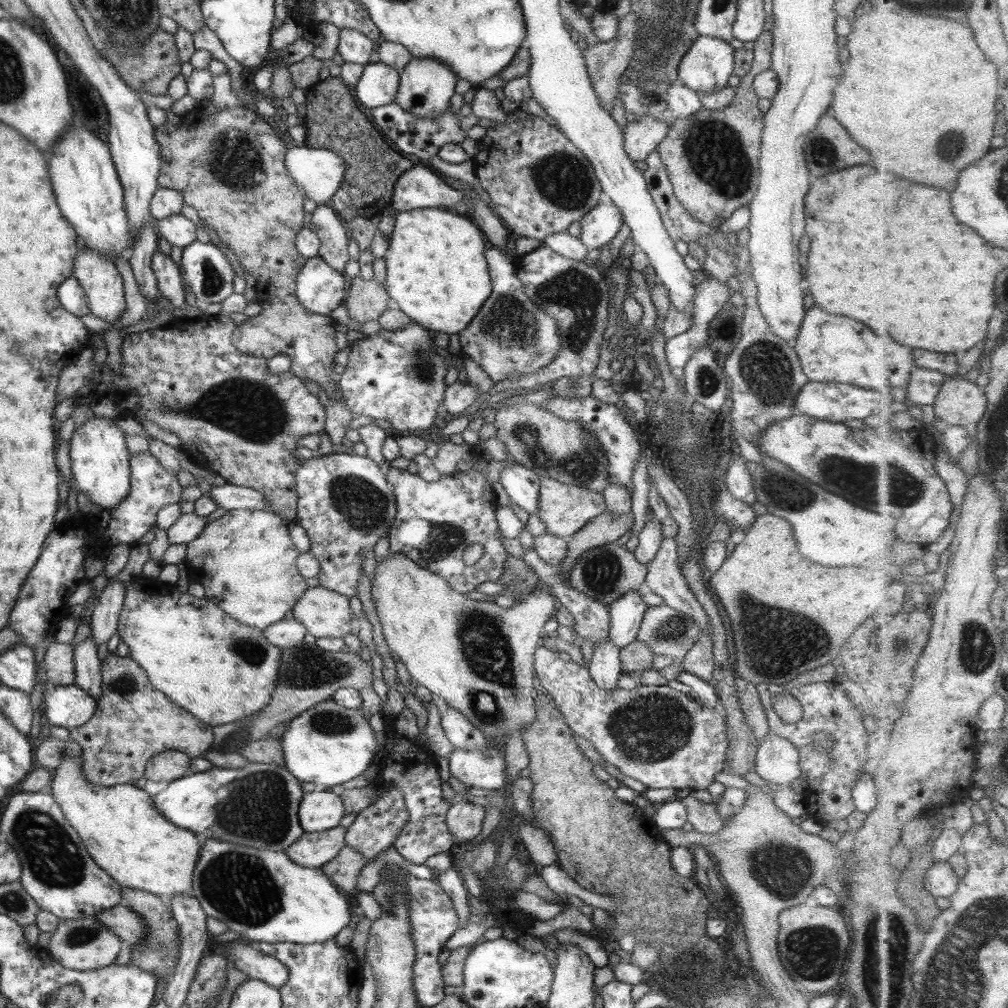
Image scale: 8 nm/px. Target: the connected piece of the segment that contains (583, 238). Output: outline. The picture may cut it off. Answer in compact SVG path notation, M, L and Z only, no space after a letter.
M597 203L579 222L581 231L577 237L586 246L586 250L590 251L607 244L617 234L623 226L623 217L613 203Z

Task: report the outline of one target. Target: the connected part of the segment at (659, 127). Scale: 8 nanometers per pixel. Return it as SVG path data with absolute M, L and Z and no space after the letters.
M649 114L639 118L629 118L623 128L623 149L632 162L646 161L656 151L657 144L666 136L667 123L657 121Z

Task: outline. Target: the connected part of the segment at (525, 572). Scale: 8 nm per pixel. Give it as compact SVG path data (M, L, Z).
M510 555L505 558L503 572L496 582L503 590L509 590L511 598L516 602L540 585L535 572L525 565L522 558L513 558Z

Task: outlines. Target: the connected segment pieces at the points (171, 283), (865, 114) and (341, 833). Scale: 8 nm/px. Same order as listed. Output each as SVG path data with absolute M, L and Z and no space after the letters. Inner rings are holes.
M158 248L155 249L151 255L150 267L161 296L167 298L177 310L183 309L186 303L181 275L169 255L161 253Z
M862 8L851 20L852 31L847 38L847 50L849 50L849 59L843 64L841 79L837 82L837 86L833 89L833 99L829 103L828 114L830 118L835 118L853 138L853 142L857 142L861 148L865 148L869 152L869 156L873 156L873 168L881 168L881 172L889 172L889 168L893 168L895 174L905 176L907 180L917 180L917 182L927 182L929 186L939 186L945 188L949 192L957 190L957 178L967 166L976 163L989 153L991 148L991 138L995 137L995 124L997 124L997 106L1000 100L1002 80L999 79L998 65L987 58L987 55L981 50L976 41L973 29L960 20L947 20L947 18L937 18L937 16L901 16L897 12L891 10L873 10L873 12L865 12Z
M339 825L323 832L304 832L285 848L287 859L307 868L320 868L344 846L346 828Z

